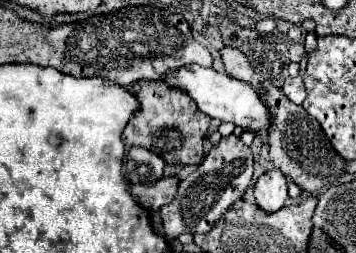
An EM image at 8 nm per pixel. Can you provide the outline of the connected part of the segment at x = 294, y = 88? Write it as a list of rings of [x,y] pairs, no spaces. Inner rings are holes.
[[[301,74],[295,76],[295,78],[287,78],[281,90],[295,104],[303,104],[303,100],[307,98],[307,92],[305,92],[305,86],[303,86],[303,80],[301,80]]]

